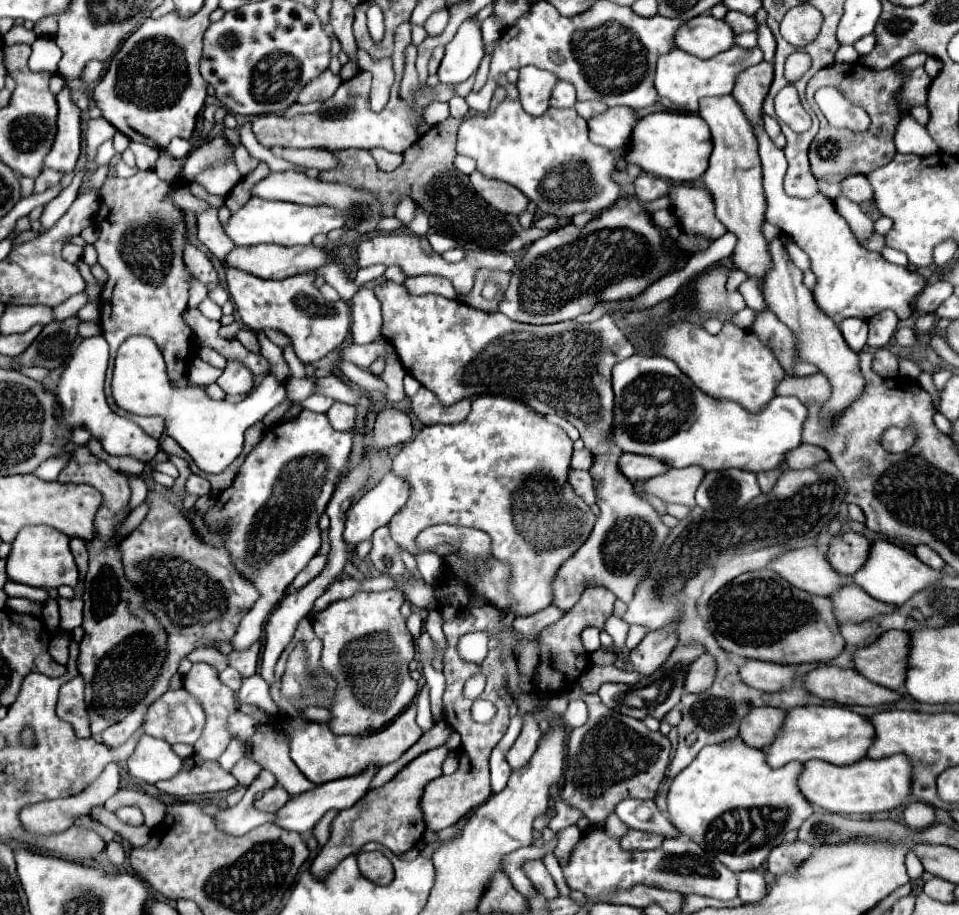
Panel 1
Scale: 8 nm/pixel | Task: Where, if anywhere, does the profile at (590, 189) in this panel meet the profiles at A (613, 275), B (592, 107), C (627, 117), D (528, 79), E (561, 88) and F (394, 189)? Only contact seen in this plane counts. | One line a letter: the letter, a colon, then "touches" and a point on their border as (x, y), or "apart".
A: touches (603, 208)
B: touches (579, 114)
C: touches (594, 142)
D: touches (524, 109)
E: touches (561, 107)
F: touches (456, 137)

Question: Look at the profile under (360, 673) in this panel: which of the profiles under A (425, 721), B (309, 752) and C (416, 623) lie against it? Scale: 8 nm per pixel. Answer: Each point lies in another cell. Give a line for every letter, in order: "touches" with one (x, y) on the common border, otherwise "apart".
A: touches (416, 695)
B: touches (365, 734)
C: touches (409, 630)

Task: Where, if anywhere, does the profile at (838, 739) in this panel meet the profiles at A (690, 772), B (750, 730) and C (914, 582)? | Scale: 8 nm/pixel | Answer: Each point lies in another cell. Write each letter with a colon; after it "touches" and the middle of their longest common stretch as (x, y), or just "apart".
A: touches (781, 766)
B: touches (777, 732)
C: apart

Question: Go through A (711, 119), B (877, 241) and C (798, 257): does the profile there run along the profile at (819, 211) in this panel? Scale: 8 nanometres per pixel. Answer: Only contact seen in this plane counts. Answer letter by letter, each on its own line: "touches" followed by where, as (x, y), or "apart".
A: touches (761, 171)
B: touches (867, 248)
C: touches (804, 252)

